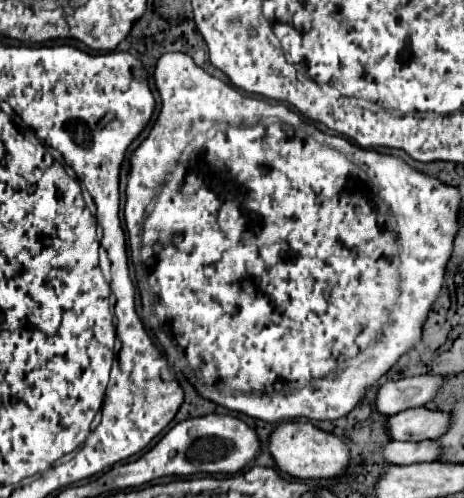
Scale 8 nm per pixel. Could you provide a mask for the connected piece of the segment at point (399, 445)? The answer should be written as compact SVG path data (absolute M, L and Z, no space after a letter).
M389 441L383 447L383 459L393 465L411 465L423 461L435 461L435 441L421 441L421 443L405 443L405 441Z

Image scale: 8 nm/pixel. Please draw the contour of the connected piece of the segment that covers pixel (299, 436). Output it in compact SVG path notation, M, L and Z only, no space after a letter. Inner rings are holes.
M285 421L269 435L269 453L281 473L295 479L331 479L347 469L347 445L331 433L313 427L309 421Z

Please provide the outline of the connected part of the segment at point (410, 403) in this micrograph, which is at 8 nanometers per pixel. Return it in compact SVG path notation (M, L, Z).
M431 375L407 377L399 381L387 381L379 387L375 409L383 415L395 415L411 407L423 407L435 397L443 379Z

